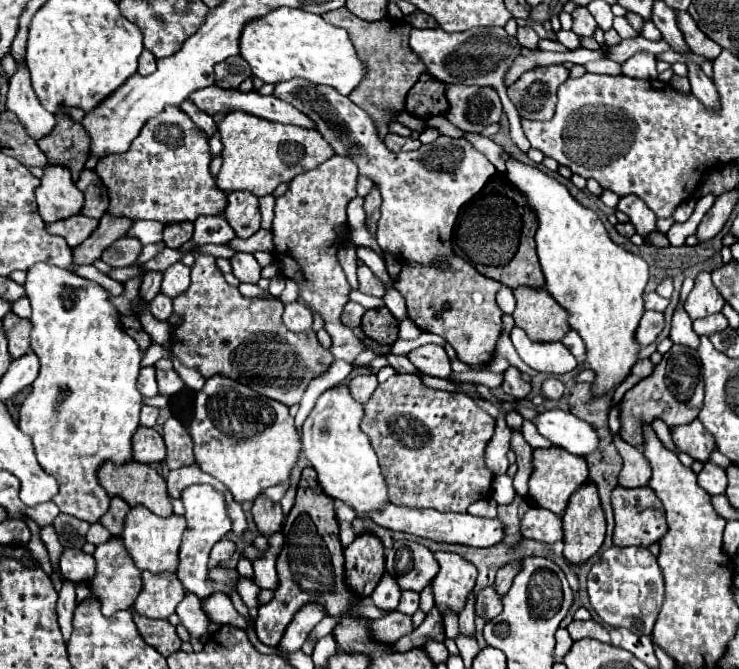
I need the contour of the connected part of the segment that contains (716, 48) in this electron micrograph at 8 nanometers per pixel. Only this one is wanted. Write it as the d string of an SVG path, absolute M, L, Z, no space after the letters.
M679 12L679 28L685 36L685 42L687 46L691 48L693 54L697 56L703 56L707 60L715 60L719 54L721 54L721 46L711 42L697 26L695 26L695 20L689 16L689 12Z

